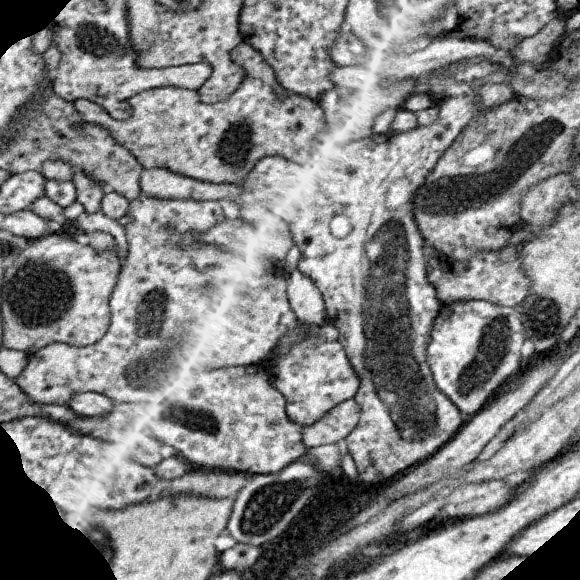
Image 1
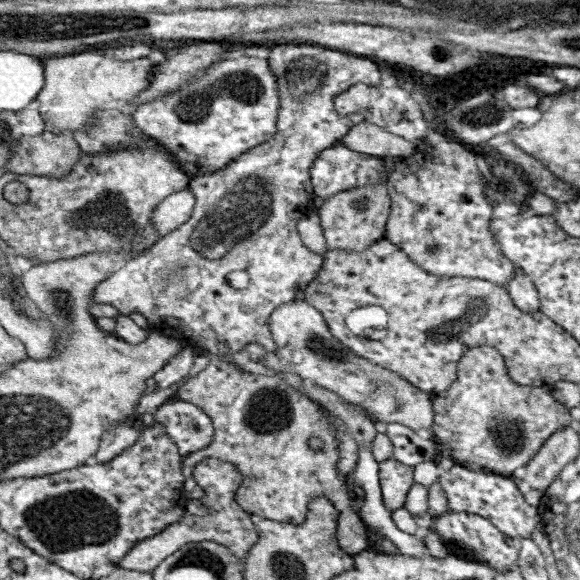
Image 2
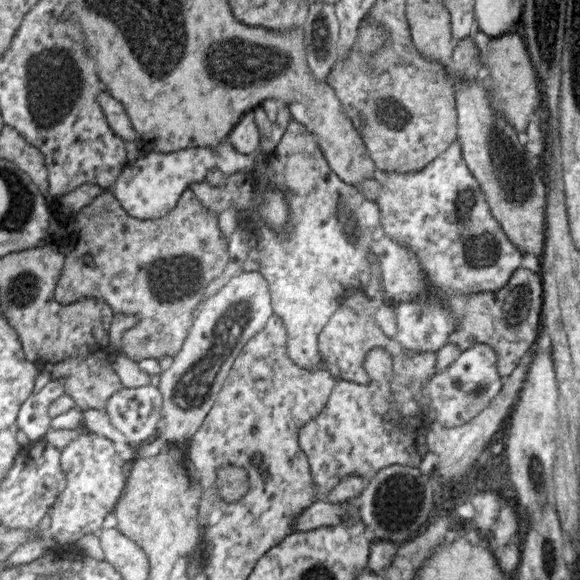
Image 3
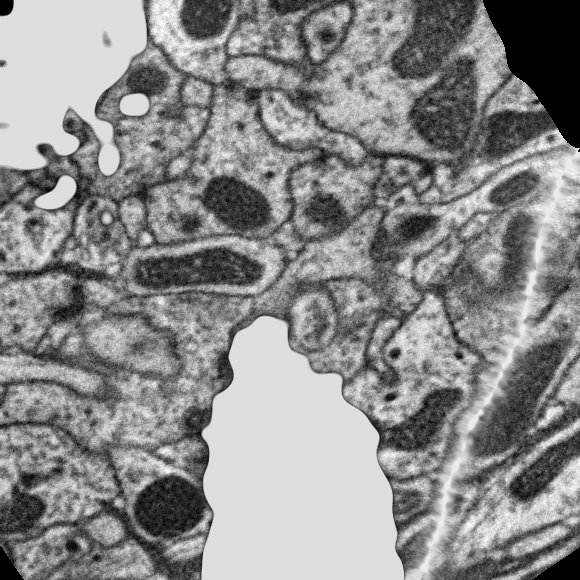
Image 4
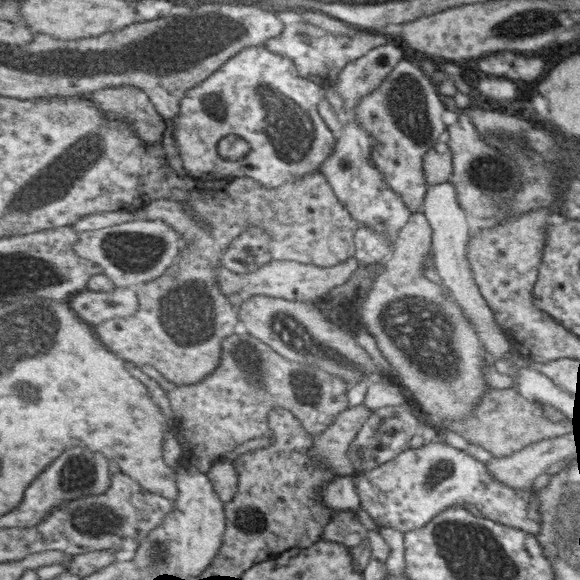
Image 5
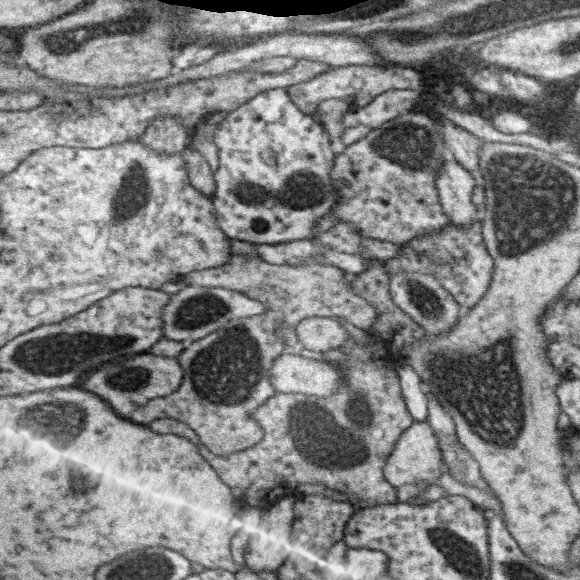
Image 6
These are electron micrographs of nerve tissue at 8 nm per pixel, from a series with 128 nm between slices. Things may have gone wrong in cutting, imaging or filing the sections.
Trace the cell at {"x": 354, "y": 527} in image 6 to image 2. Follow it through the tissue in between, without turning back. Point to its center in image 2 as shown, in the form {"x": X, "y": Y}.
{"x": 486, "y": 493}

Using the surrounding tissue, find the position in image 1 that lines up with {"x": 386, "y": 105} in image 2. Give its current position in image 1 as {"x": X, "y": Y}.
{"x": 341, "y": 460}

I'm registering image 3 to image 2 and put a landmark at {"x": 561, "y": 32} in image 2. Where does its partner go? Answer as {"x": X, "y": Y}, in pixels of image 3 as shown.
{"x": 551, "y": 558}

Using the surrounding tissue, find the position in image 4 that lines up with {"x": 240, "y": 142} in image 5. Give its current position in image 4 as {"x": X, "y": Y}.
{"x": 387, "y": 385}

